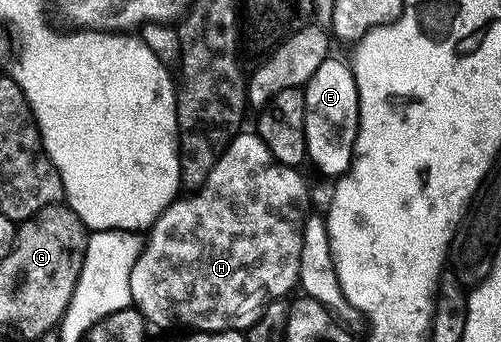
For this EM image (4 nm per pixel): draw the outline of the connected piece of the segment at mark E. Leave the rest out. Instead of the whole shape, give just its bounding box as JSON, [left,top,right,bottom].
[304,56,358,176]

